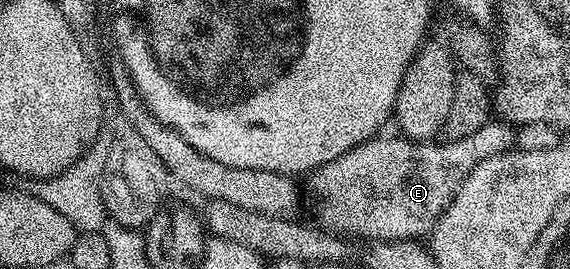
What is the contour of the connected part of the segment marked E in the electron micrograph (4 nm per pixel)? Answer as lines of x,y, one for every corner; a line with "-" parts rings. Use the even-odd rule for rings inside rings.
492,120
484,124
480,130
473,132
473,136
465,136
465,140
457,140
456,142
439,141
425,141
413,142
409,138
402,136
394,136
395,138
383,138
384,136
376,136
371,138
368,142
357,144
353,148
349,148
349,152
345,152
337,160
329,160
329,164
321,164
316,170
310,171
302,179
301,182
301,202
307,210
312,214
314,225
318,226
320,230
330,230
333,234
340,236
348,236
352,234
355,238
371,238
370,240
378,240
381,242
399,242
406,240
419,240
430,235
431,229
435,226
435,221
443,215
445,208
455,198
455,195
460,193
465,184
465,180
473,168
477,168
477,164
481,164
483,160
489,160
489,156
497,156
498,154
506,154
513,146
513,130
508,123
502,120

